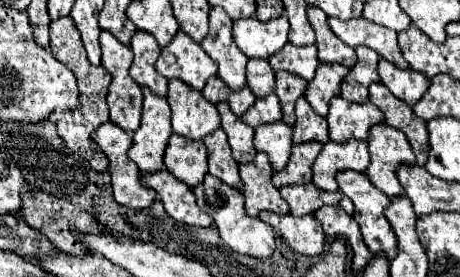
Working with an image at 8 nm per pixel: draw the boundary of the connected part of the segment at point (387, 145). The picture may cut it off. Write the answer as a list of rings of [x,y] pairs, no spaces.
[[[386,123],[374,125],[368,133],[368,151],[370,165],[366,169],[368,179],[388,197],[402,195],[402,185],[396,179],[396,169],[400,163],[416,163],[412,149],[398,129],[392,129]]]

